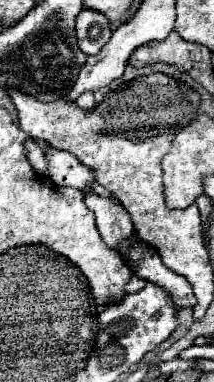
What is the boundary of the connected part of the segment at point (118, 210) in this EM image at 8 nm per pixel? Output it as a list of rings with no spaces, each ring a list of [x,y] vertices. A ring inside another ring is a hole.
[[[90,190],[90,194],[84,194],[84,202],[96,214],[98,232],[110,248],[118,246],[122,238],[128,238],[132,234],[134,226],[130,222],[130,214],[118,200],[98,196]]]

